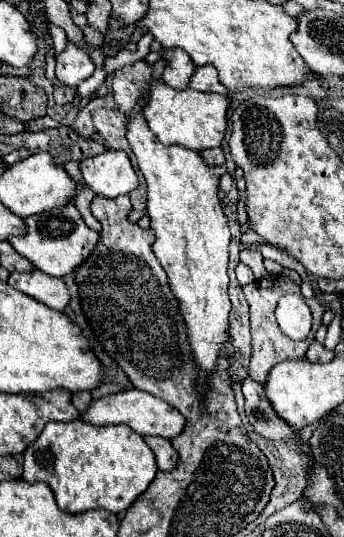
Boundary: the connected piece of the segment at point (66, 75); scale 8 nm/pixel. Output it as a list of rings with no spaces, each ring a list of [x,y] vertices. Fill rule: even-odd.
[[[67,46],[57,56],[57,78],[61,84],[79,86],[83,80],[87,80],[93,74],[93,70],[95,66],[89,54],[77,46]]]

